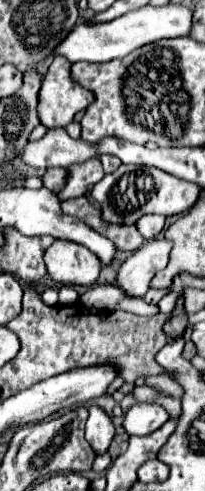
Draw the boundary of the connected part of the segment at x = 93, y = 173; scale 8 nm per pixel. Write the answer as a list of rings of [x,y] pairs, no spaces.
[[[93,158],[93,160],[85,162],[83,166],[69,166],[67,184],[59,192],[59,200],[83,196],[89,190],[89,186],[95,184],[95,182],[99,182],[101,178],[103,178],[103,172],[101,172],[99,158]]]

